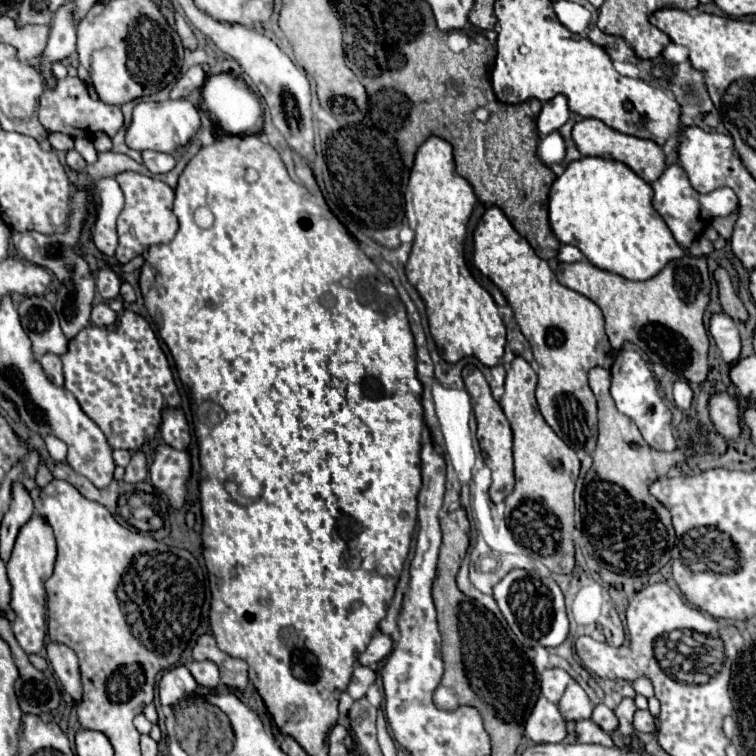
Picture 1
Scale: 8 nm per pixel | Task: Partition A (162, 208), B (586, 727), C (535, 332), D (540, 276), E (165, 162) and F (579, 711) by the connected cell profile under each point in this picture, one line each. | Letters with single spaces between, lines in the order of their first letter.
A
B
C D
E
F

